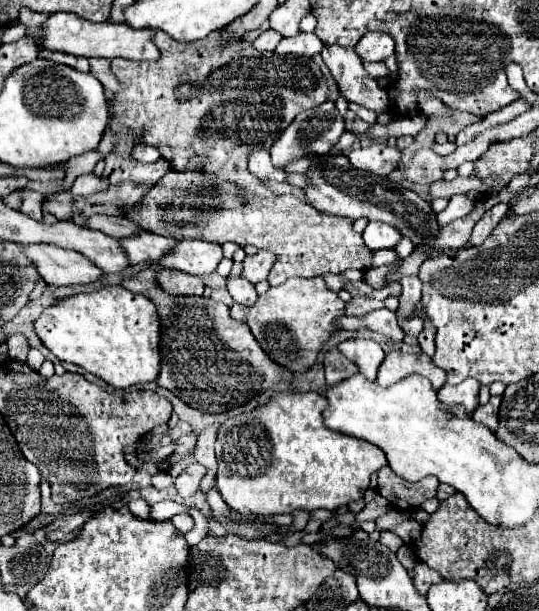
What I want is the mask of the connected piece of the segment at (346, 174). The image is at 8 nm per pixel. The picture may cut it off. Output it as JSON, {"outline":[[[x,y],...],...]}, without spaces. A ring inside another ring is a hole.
{"outline":[[[305,155],[305,157],[311,161],[311,167],[305,173],[309,185],[303,187],[303,193],[307,203],[317,211],[323,211],[327,215],[351,217],[351,219],[367,217],[369,221],[383,221],[395,225],[405,237],[413,239],[415,245],[427,245],[437,235],[439,225],[435,211],[415,191],[399,185],[399,197],[397,197],[397,183],[389,181],[387,177],[371,175],[367,171],[359,171],[351,167],[345,155],[337,155],[337,157]]]}

